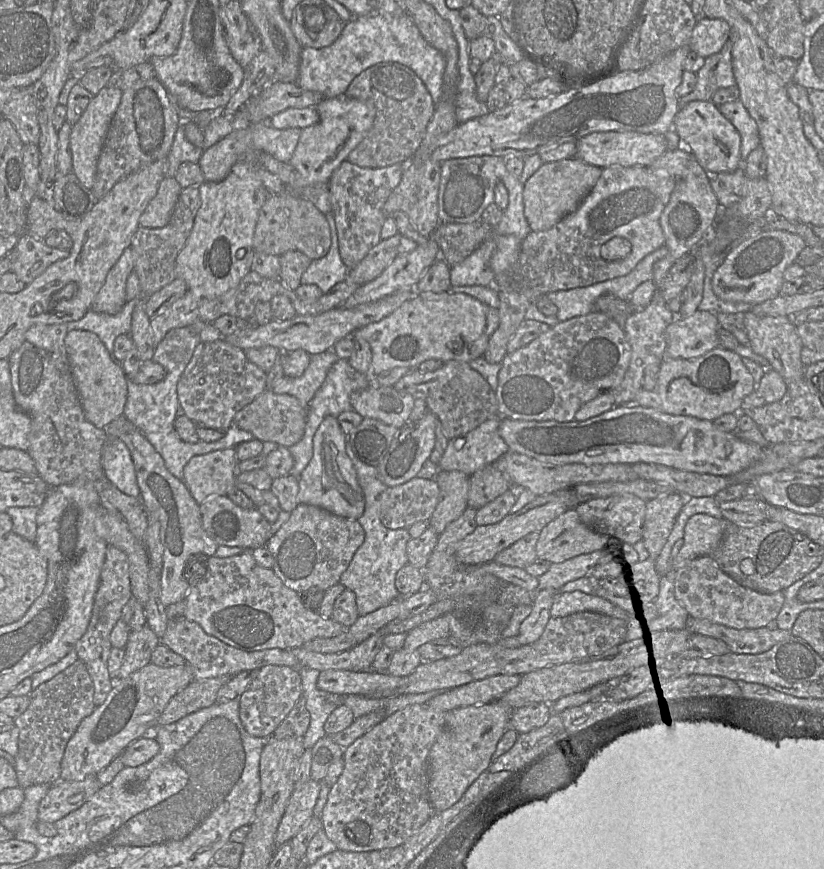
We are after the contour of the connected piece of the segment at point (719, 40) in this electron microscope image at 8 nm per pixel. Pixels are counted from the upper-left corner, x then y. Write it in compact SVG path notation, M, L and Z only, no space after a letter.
M703 18L698 21L690 38L690 49L707 58L721 51L729 39L730 26L722 19Z

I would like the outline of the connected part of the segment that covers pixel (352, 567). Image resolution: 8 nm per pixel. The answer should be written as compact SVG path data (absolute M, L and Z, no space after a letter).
M355 453L351 455L350 460L356 470L365 500L364 512L358 519L364 529L365 539L356 550L348 568L341 575L339 583L355 593L358 613L363 616L399 598L395 577L397 572L408 563L407 543L411 536L408 529L388 529L381 522L381 497L388 487L379 479L377 466L363 463Z

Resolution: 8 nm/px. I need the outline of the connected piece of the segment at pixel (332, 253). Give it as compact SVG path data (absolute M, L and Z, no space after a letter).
M327 213L331 246L329 252L322 258L311 260L310 265L301 276L301 284L314 284L323 293L327 293L335 284L345 280L348 267L343 263L339 253L338 233L333 214Z

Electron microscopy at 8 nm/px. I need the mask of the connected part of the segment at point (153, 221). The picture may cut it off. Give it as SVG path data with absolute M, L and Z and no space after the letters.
M164 177L156 195L139 218L139 225L147 228L166 226L172 217L182 187L175 177Z

